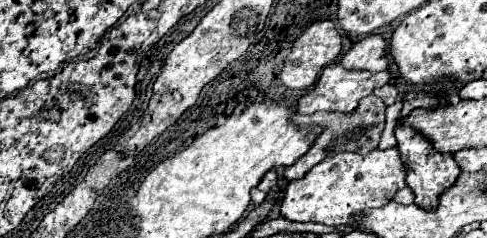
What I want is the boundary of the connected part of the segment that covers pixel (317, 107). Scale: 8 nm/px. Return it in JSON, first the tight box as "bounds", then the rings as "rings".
{"bounds":[297,63,391,115],"rings":[[[331,63],[321,71],[319,81],[313,85],[309,93],[305,93],[297,101],[297,113],[311,115],[315,111],[341,111],[341,113],[353,113],[359,105],[359,101],[373,93],[375,87],[383,87],[391,81],[389,71],[371,73],[371,71],[359,71],[359,69],[345,69],[341,63]]]}

